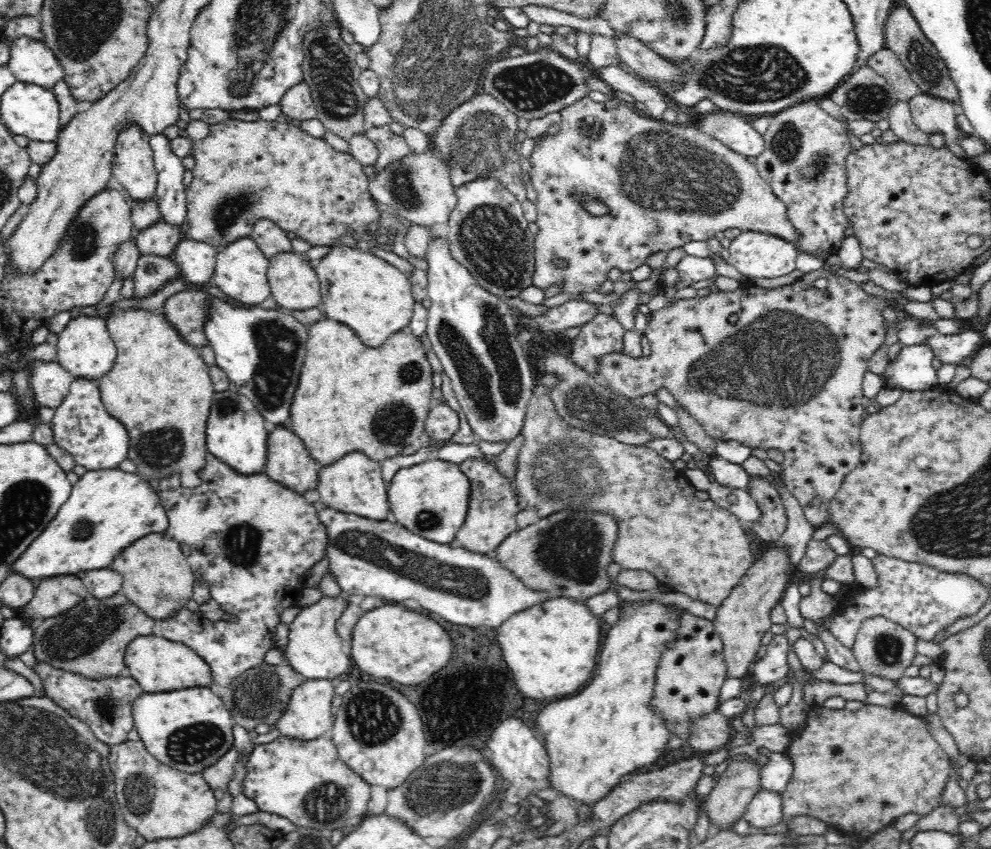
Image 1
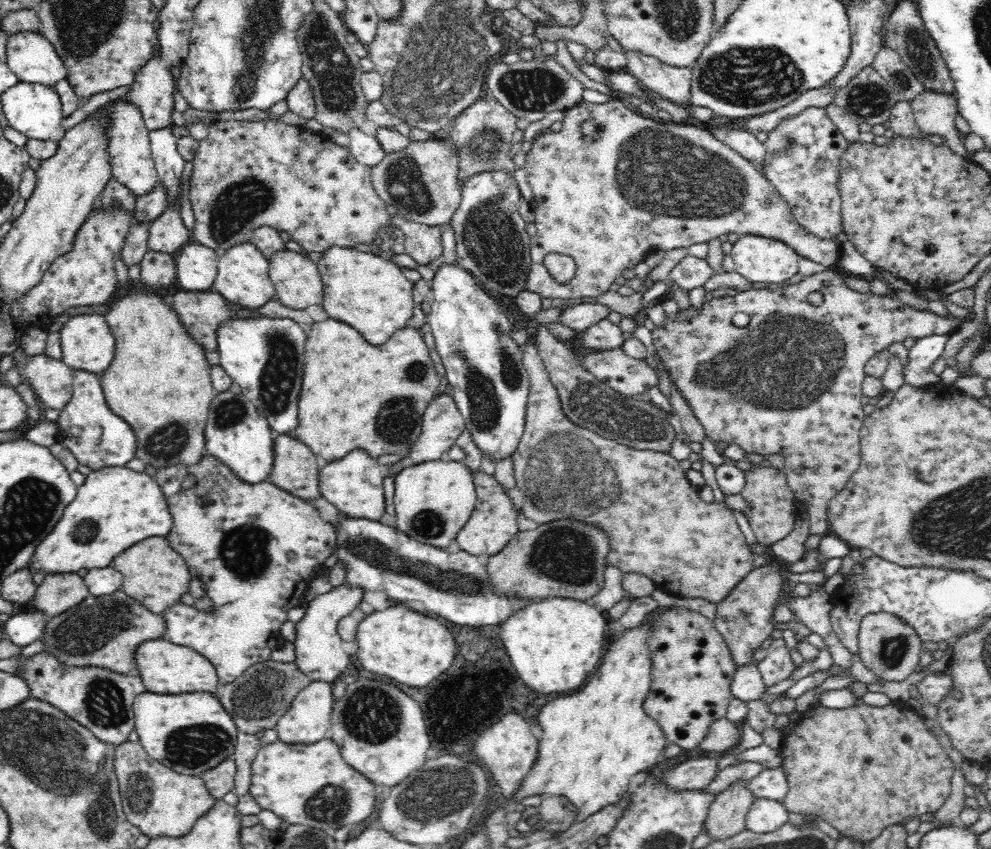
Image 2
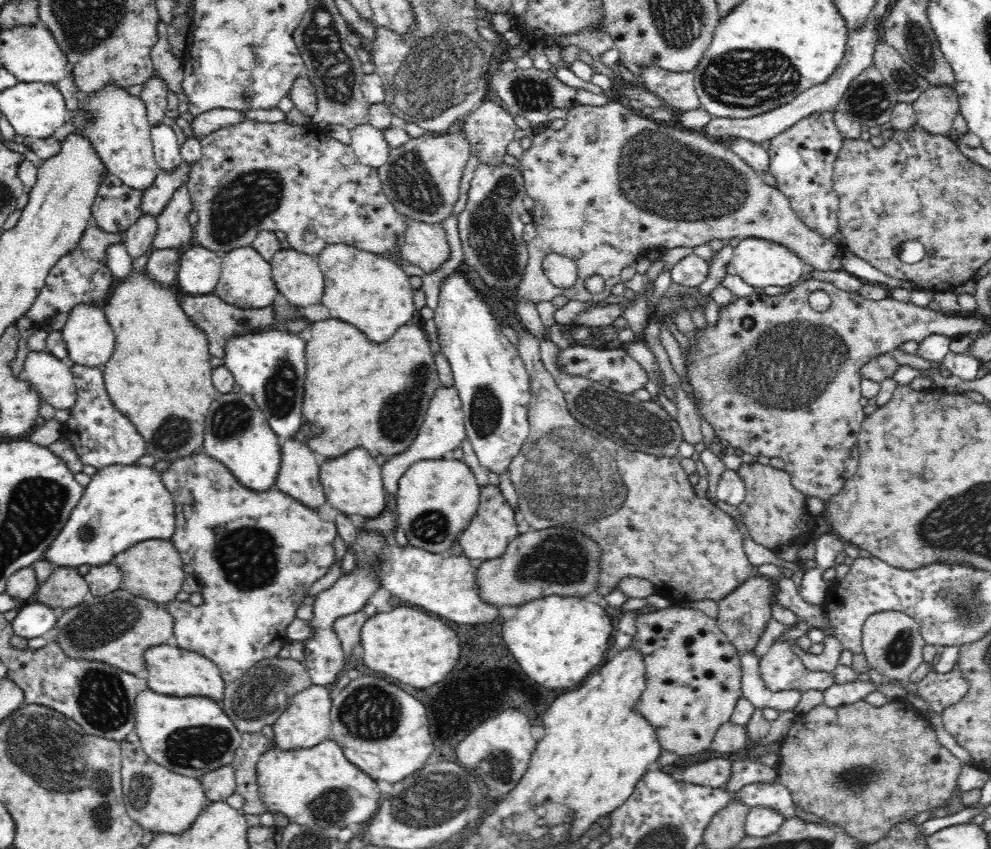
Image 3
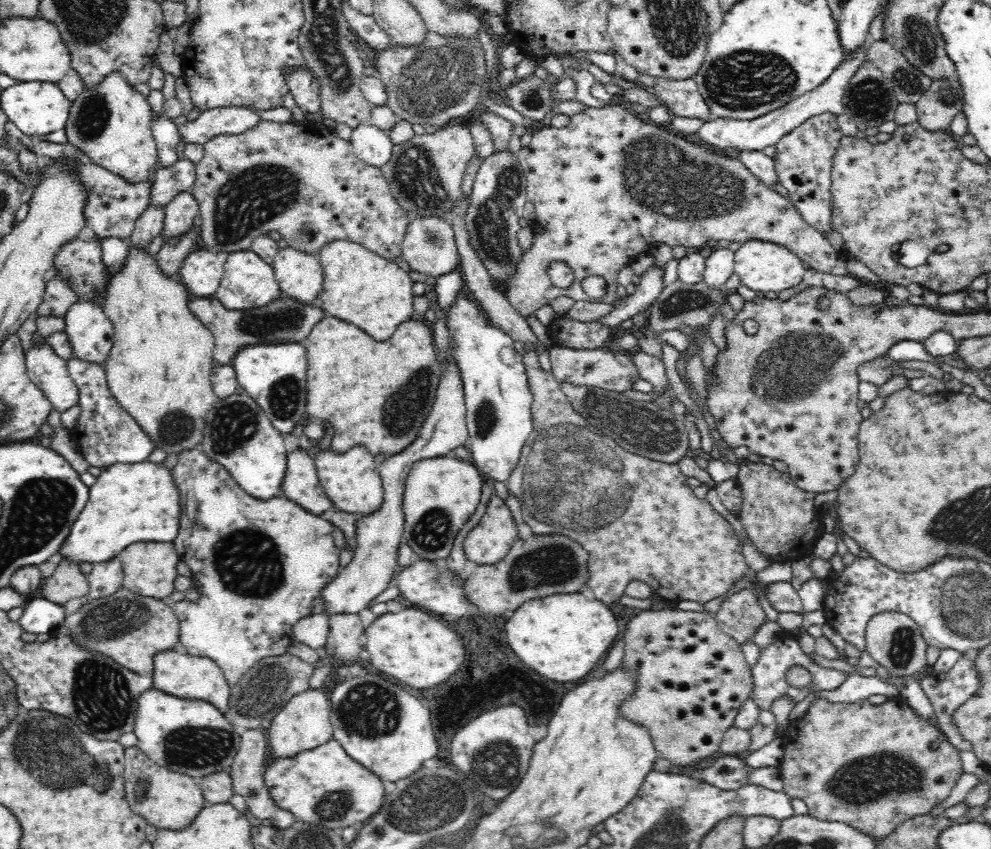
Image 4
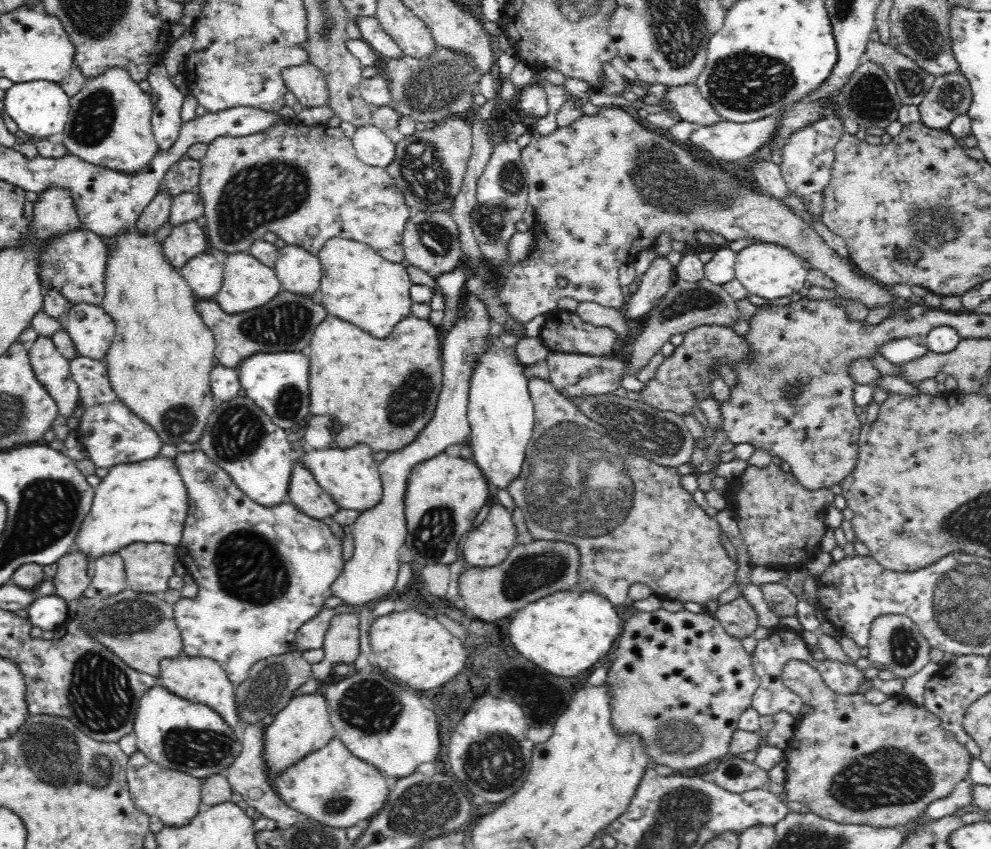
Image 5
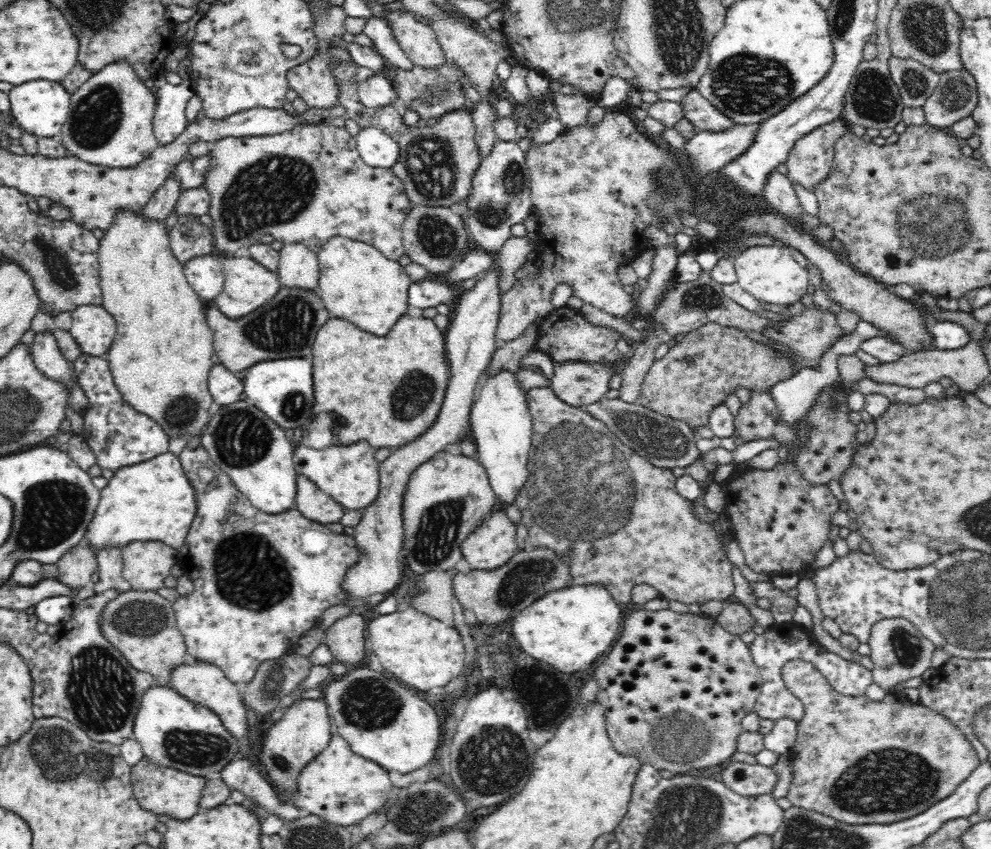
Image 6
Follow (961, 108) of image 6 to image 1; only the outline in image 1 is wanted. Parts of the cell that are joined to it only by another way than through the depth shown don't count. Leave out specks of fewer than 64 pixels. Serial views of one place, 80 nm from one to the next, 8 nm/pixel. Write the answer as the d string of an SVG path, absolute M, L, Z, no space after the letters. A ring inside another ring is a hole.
M928 93L914 95L907 102L914 124L922 132L928 136L942 134L950 151L960 159L968 157L968 154L958 146L961 129L957 123L959 108L956 104Z

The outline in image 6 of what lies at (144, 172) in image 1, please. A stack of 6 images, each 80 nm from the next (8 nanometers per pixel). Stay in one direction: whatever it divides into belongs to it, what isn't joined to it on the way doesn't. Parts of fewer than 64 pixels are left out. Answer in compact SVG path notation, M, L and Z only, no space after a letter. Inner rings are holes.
M126 59L106 65L70 95L69 114L62 127L62 145L70 155L90 164L132 168L158 148L153 131L156 108L154 90L144 85Z

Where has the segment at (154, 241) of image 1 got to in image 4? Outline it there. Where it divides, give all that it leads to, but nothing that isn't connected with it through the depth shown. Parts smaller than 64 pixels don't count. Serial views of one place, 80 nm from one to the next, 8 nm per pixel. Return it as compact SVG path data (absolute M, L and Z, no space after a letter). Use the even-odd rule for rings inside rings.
M191 192L176 194L164 207L164 226L161 234L165 236L165 243L192 229L192 222L198 214L198 201Z

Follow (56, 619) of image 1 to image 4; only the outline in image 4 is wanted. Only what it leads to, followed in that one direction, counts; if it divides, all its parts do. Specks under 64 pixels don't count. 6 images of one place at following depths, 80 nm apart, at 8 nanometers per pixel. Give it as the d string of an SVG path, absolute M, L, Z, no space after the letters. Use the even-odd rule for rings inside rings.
M128 589L90 599L79 611L68 611L61 628L78 645L108 655L118 664L136 670L136 674L152 674L154 654L179 648L179 621L166 600L145 597Z

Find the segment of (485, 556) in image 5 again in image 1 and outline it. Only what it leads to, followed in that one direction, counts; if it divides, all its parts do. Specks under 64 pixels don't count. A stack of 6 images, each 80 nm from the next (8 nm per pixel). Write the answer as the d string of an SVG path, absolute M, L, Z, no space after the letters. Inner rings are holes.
M474 457L460 462L458 466L468 476L471 492L464 524L460 526L455 538L466 550L487 554L491 550L496 550L509 534L519 529L516 514L521 512L523 505L516 497L514 483L498 473L494 460L487 463L483 457Z

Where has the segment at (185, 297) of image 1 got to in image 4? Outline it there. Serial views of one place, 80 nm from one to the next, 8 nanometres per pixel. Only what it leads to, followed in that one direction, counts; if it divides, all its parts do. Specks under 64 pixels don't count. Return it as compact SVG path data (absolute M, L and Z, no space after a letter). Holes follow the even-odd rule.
M214 296L192 297L188 307L214 335L213 360L220 365L232 365L243 348L251 345L276 345L286 342L288 338L292 338L292 342L302 342L306 340L310 330L324 318L322 308L286 296L280 296L266 306L246 310L228 310Z

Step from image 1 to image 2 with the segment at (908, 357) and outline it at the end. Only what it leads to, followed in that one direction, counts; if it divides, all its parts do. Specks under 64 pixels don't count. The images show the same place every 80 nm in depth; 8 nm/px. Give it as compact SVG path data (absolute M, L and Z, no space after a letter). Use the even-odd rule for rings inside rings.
M932 334L917 339L915 346L910 348L908 364L903 366L906 384L921 389L941 384L940 377L933 374L930 367L942 356L950 334Z

